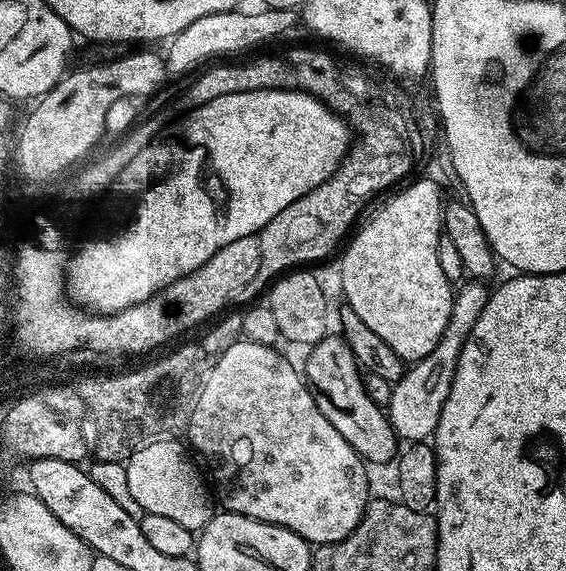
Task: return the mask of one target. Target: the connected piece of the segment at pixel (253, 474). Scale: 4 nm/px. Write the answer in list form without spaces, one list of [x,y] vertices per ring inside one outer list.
[[[239,338],[220,354],[194,402],[188,429],[189,447],[206,459],[214,475],[217,503],[219,500],[222,503],[219,505],[227,512],[244,514],[292,531],[294,524],[306,528],[306,520],[360,522],[372,499],[370,476],[366,473],[368,465],[352,446],[348,446],[348,442],[344,442],[340,430],[324,418],[303,373],[299,369],[297,372],[293,362],[285,360],[278,351],[277,347]]]

